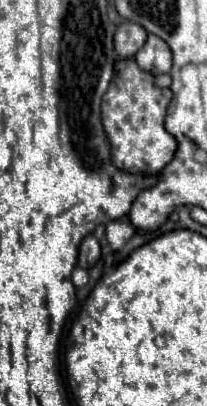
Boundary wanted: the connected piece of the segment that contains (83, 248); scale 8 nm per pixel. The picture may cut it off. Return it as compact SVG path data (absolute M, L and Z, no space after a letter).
M94 235L84 237L84 241L80 243L80 255L78 255L78 267L80 269L90 269L98 263L100 259L100 243Z

